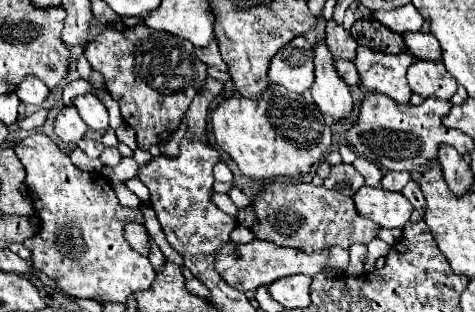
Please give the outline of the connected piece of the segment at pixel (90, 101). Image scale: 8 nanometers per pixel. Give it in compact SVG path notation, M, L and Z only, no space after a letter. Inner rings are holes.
M84 94L84 96L78 96L74 100L74 106L78 108L82 120L88 124L88 128L92 130L108 130L110 124L108 124L108 110L106 106L92 94Z

